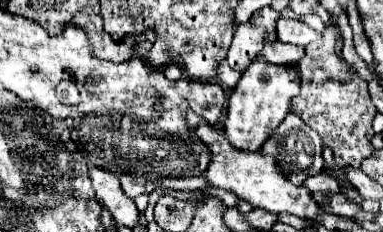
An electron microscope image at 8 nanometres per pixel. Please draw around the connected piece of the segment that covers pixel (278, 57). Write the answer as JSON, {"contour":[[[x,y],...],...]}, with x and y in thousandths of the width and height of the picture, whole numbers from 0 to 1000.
{"contour":[[[718,177],[708,194],[692,203],[687,228],[671,237],[671,254],[692,254],[692,272],[713,272],[713,280],[739,280],[755,263],[775,263],[791,246],[791,203],[775,194],[744,194],[734,177]]]}

